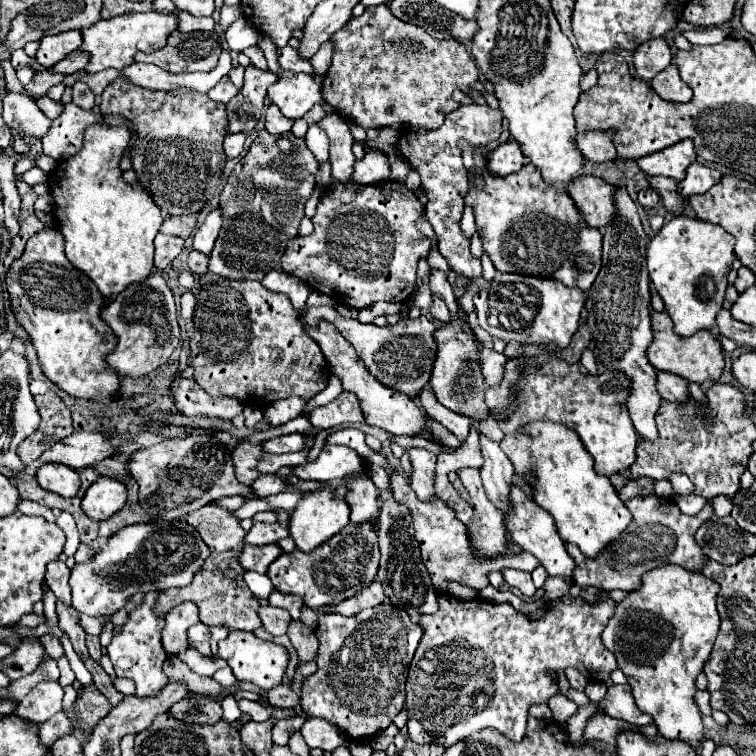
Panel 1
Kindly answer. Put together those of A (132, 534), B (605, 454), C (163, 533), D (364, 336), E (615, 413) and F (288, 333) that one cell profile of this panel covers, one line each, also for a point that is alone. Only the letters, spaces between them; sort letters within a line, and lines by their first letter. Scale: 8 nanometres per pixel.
A C
B E
D
F

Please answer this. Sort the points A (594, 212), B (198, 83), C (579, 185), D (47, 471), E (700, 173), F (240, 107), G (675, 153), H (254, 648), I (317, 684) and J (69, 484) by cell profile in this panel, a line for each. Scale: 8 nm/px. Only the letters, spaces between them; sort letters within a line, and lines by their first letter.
A C
B
D J
E
F
G
H
I

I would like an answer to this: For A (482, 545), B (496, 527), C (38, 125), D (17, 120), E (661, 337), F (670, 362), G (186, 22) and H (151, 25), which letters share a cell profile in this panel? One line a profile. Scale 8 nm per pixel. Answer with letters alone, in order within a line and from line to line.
A B
C D
E F
G
H

